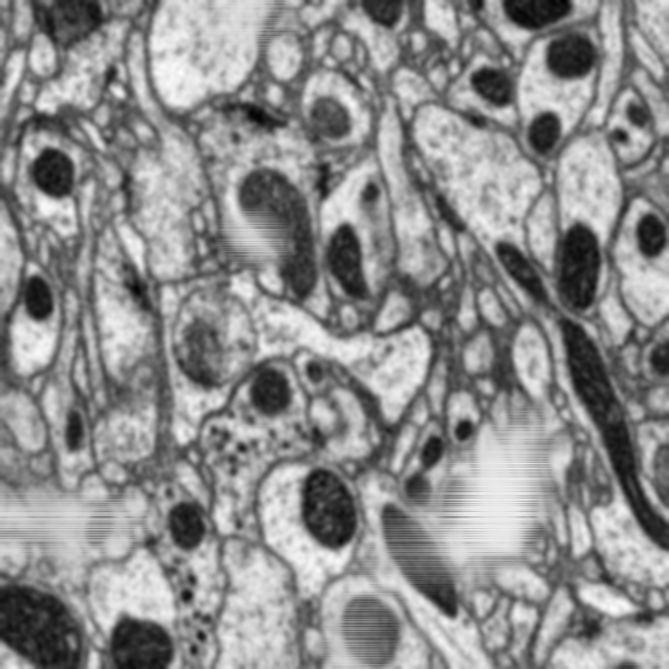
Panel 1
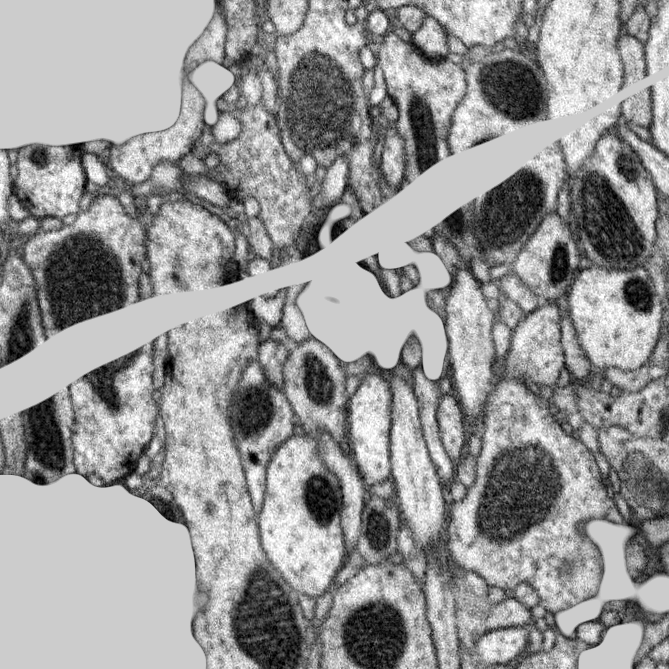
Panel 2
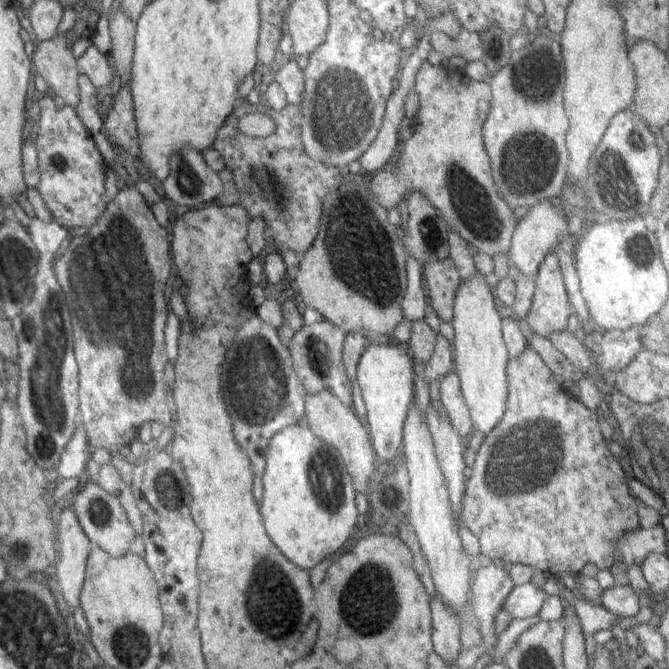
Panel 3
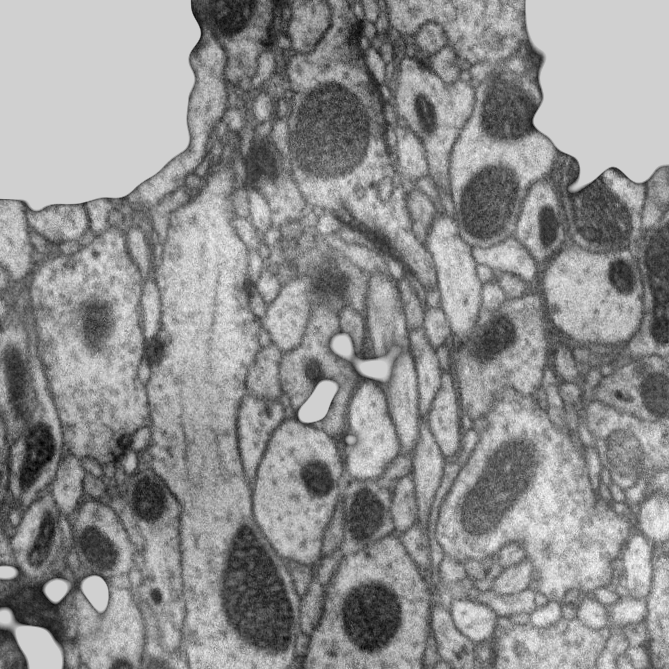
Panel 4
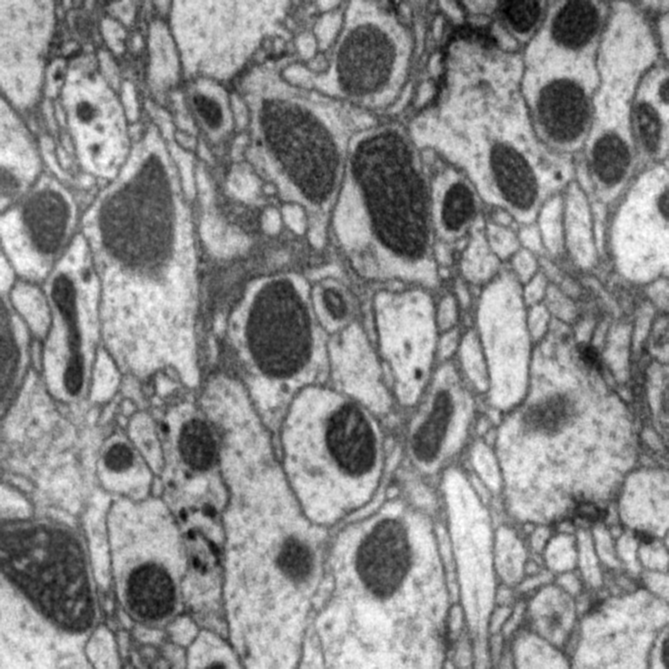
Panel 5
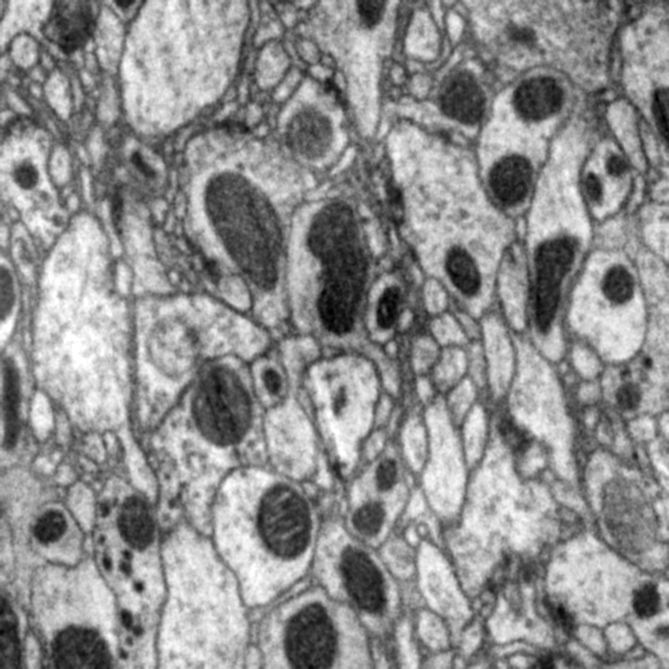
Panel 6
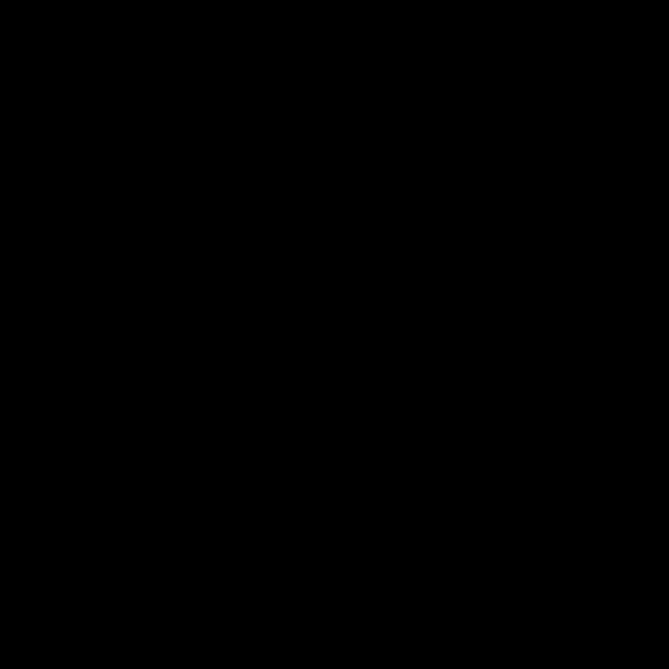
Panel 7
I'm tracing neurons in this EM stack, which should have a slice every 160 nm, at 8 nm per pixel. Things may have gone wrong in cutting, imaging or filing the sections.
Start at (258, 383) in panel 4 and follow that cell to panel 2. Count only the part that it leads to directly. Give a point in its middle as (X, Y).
(272, 356)

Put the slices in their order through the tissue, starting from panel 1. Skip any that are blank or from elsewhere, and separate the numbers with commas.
1, 6, 5, 3, 2, 4

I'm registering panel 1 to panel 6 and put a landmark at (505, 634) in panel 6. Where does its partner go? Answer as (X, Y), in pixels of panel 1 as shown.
(563, 601)

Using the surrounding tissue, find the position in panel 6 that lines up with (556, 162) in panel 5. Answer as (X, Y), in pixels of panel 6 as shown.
(499, 245)

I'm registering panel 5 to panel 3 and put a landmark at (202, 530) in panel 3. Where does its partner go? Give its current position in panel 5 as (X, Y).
(225, 483)

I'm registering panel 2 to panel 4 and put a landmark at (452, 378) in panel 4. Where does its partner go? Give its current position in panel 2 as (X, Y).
(458, 390)

